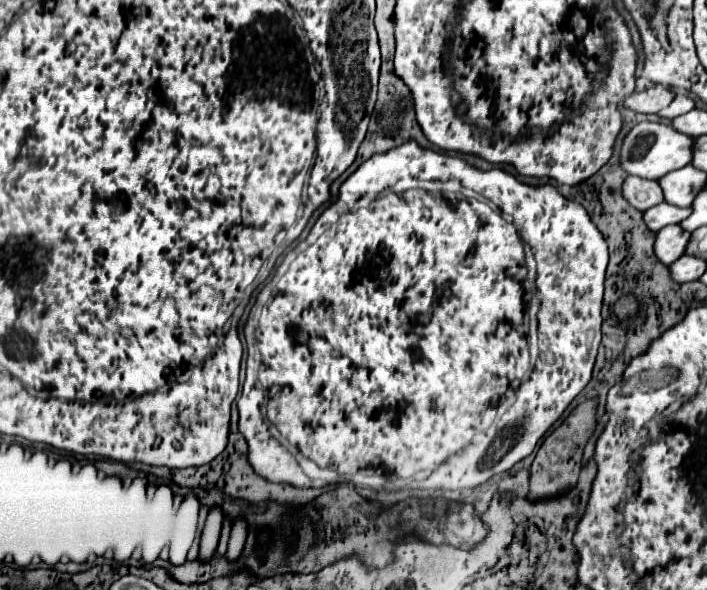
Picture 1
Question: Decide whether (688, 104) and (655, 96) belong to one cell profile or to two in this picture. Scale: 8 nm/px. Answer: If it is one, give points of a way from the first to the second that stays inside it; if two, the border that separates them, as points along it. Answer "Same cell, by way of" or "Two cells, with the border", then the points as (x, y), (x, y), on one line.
Two cells, with the border (656, 116), (662, 109), (665, 109), (665, 106), (668, 106), (674, 100), (676, 91)

